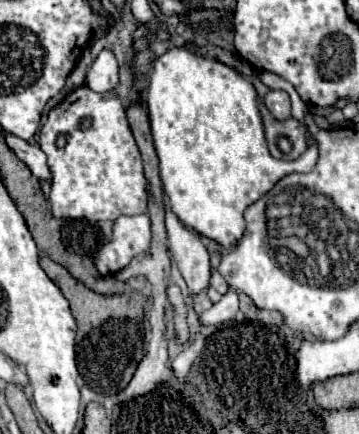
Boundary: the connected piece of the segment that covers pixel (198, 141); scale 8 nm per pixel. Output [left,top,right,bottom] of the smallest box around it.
[146,48,318,250]

